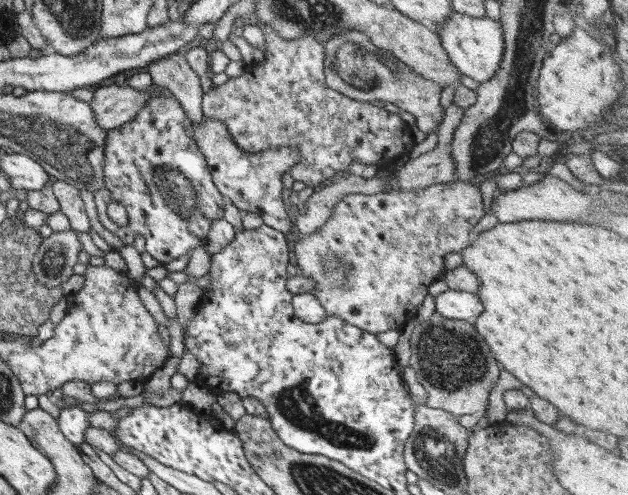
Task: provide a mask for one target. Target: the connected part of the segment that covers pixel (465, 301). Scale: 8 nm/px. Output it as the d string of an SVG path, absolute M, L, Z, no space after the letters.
M448 289L438 293L431 300L434 302L434 312L469 324L473 324L483 310L483 305L478 296L466 291Z

